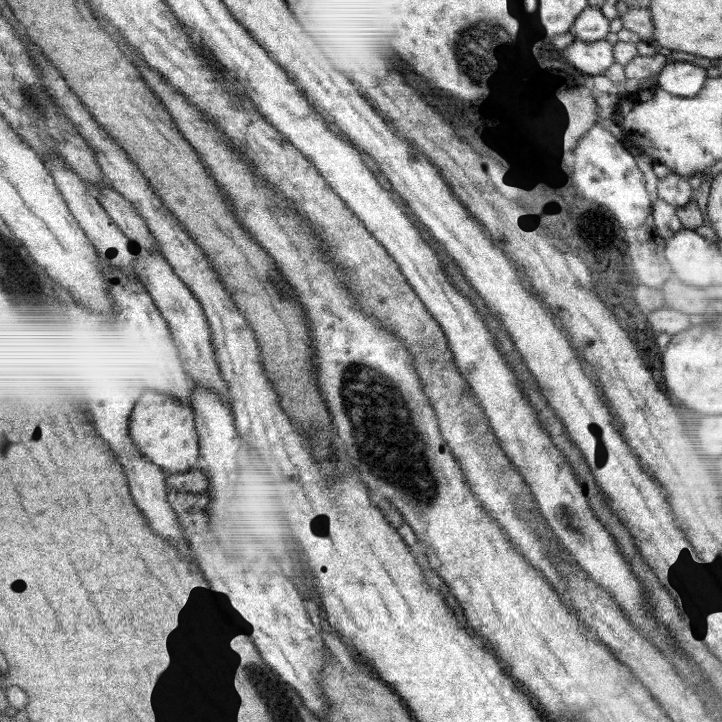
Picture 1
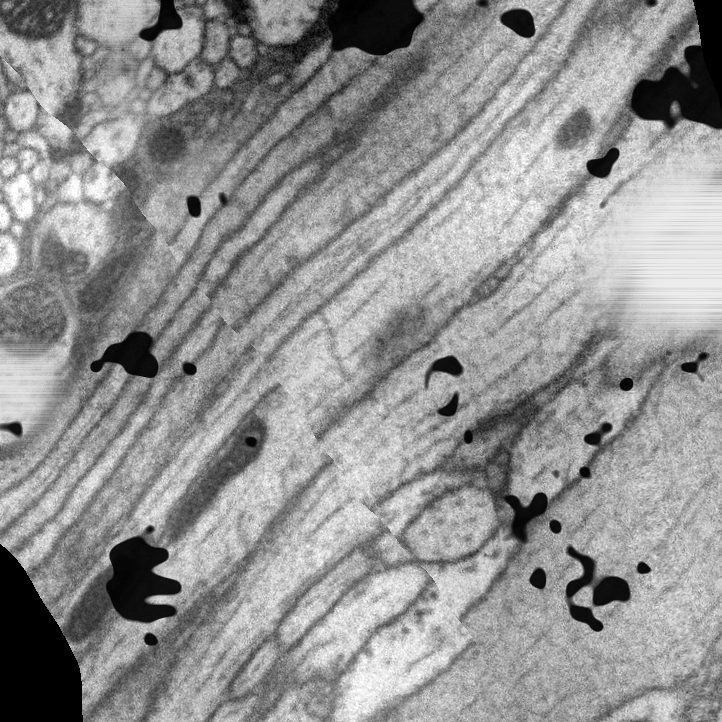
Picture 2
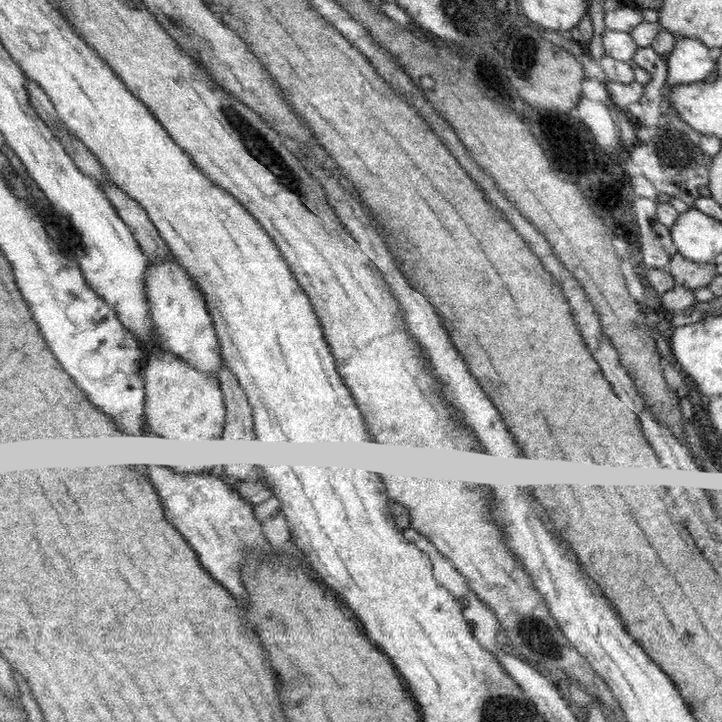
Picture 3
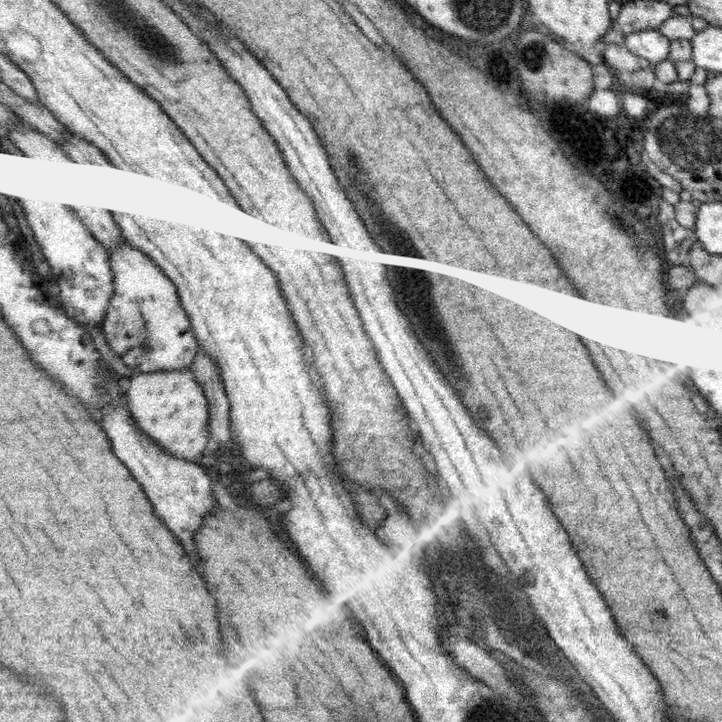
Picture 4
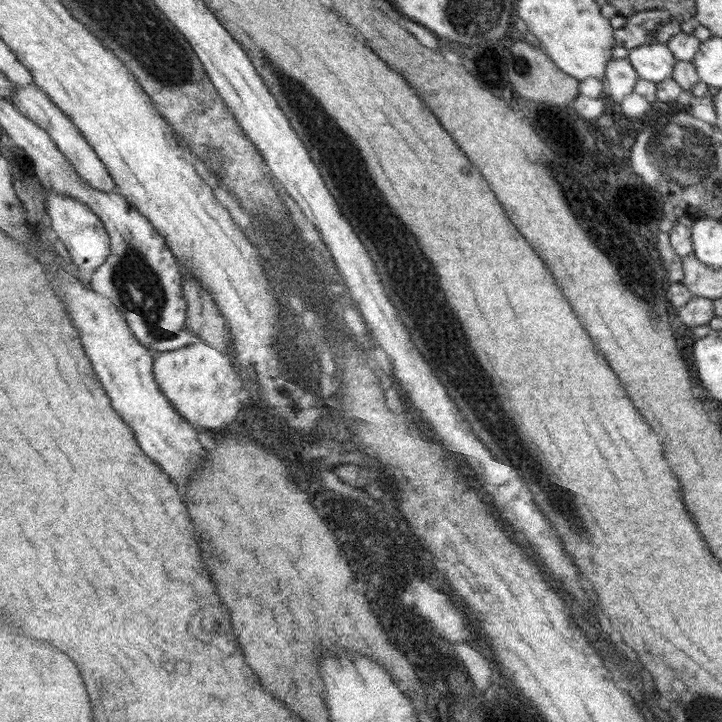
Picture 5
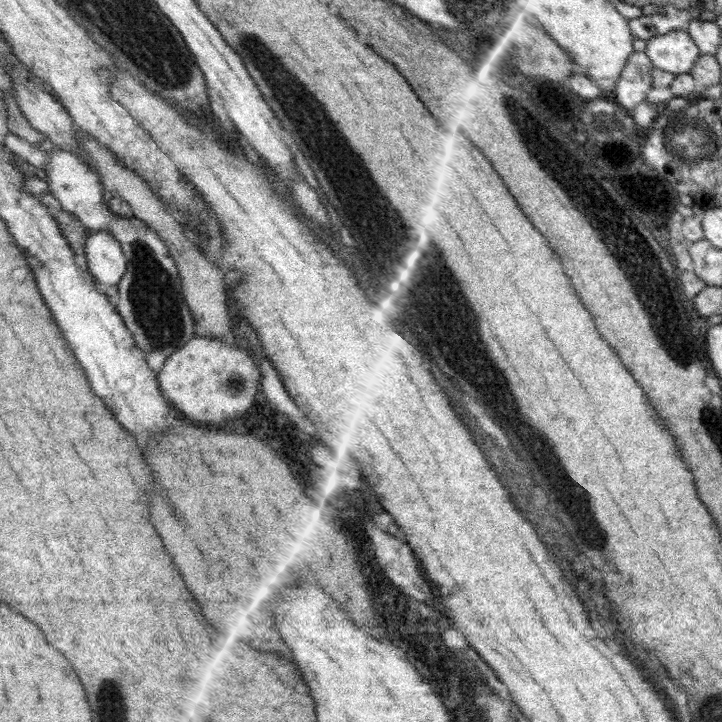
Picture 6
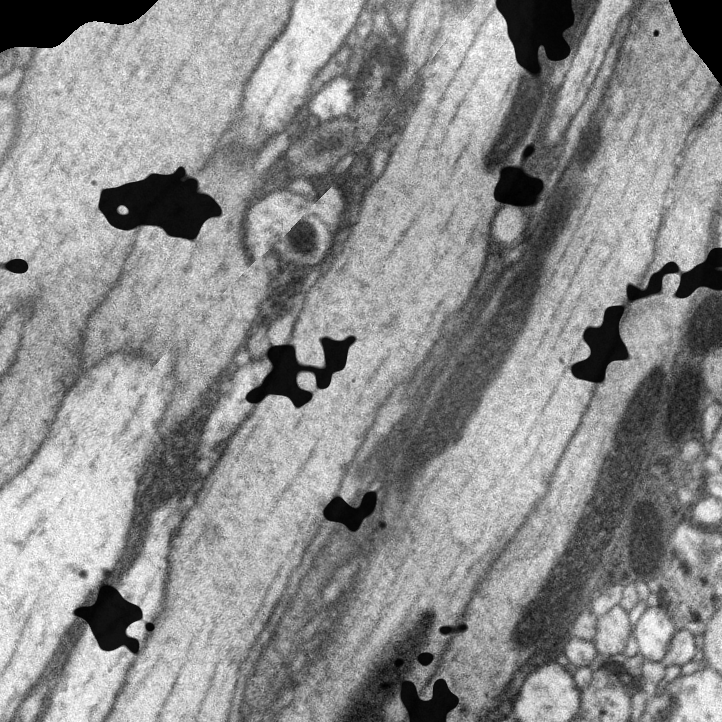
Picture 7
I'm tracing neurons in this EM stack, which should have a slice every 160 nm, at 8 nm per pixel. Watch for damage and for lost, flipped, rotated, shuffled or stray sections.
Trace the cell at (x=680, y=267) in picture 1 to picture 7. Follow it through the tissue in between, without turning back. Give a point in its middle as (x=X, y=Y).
(x=653, y=629)

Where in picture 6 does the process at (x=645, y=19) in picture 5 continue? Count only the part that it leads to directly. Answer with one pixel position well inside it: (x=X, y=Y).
(x=668, y=19)

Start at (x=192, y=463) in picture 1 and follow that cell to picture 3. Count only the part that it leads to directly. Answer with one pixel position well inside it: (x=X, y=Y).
(x=187, y=408)

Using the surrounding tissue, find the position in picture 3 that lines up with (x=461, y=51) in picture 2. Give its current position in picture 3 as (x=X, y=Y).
(x=641, y=546)

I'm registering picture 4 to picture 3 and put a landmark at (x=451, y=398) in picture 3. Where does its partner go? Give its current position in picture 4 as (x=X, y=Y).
(x=436, y=414)

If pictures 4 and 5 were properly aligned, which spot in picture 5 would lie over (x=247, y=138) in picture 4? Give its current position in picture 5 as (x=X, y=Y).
(x=237, y=146)

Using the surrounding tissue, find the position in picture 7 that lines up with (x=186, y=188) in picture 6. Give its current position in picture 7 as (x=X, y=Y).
(x=450, y=102)

